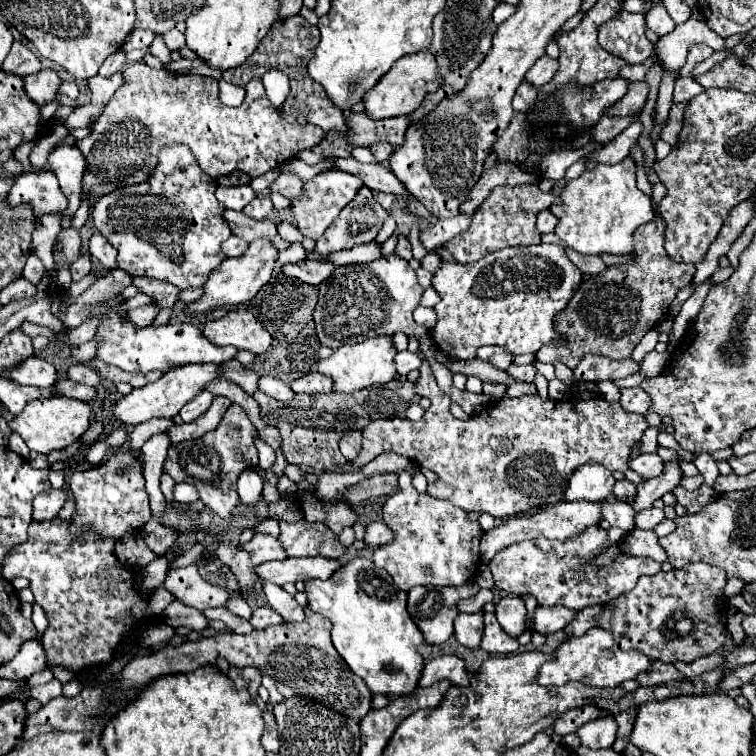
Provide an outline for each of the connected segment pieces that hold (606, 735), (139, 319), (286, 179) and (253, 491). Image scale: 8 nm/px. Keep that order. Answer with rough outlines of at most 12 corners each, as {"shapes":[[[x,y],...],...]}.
{"shapes":[[[600,716],[582,724],[576,734],[592,750],[610,748],[616,720]],[[140,306],[126,312],[134,326],[150,326],[160,308]],[[294,172],[280,174],[270,192],[292,200],[302,192],[302,180]],[[252,470],[238,476],[238,494],[244,506],[262,496],[262,478]]]}

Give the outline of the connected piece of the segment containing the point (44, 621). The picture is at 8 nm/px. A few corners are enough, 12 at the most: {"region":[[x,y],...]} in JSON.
{"region":[[33,604],[32,621],[37,633],[42,635],[48,619],[42,607]]}

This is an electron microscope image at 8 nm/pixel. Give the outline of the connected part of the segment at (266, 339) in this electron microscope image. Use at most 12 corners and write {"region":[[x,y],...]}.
{"region":[[248,310],[210,320],[202,332],[216,346],[254,354],[272,342]]}

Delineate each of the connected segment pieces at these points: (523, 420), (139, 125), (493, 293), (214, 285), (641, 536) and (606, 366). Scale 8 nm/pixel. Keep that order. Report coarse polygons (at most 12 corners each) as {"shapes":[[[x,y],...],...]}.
{"shapes":[[[428,362],[418,422],[374,420],[354,468],[396,452],[432,496],[512,518],[582,464],[628,470],[646,416],[520,396],[458,420]],[[128,64],[88,138],[82,194],[148,180],[188,144],[212,178],[258,178],[322,142],[260,78]],[[562,244],[442,260],[432,338],[534,354],[582,282]],[[260,238],[226,258],[184,314],[252,300],[278,250]],[[634,528],[620,540],[630,556],[666,560],[652,530]],[[586,354],[574,368],[578,382],[618,380],[640,370],[634,360]]]}

